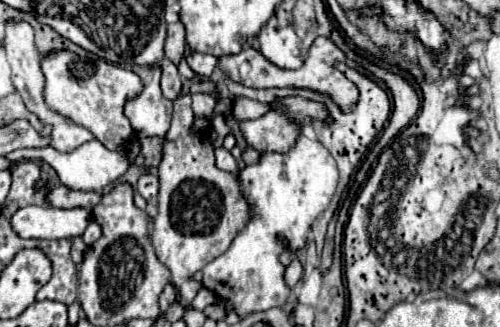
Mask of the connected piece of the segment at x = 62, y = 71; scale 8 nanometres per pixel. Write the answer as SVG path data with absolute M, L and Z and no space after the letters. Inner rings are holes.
M53 49L41 59L41 69L45 75L45 101L51 111L73 119L77 125L89 129L97 141L101 141L111 151L125 151L129 147L133 127L123 115L125 101L137 97L143 83L137 73L123 69L115 63L93 63L75 55L67 49Z

